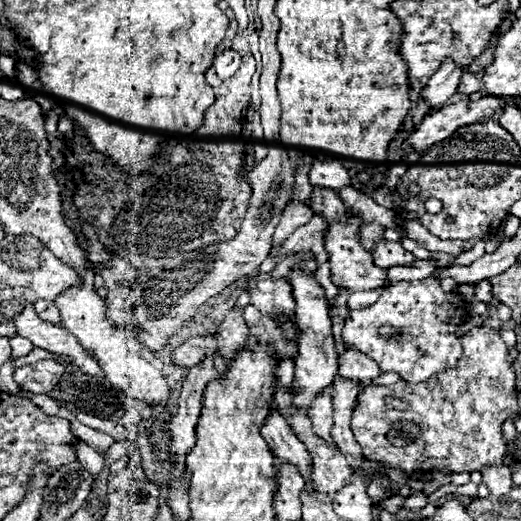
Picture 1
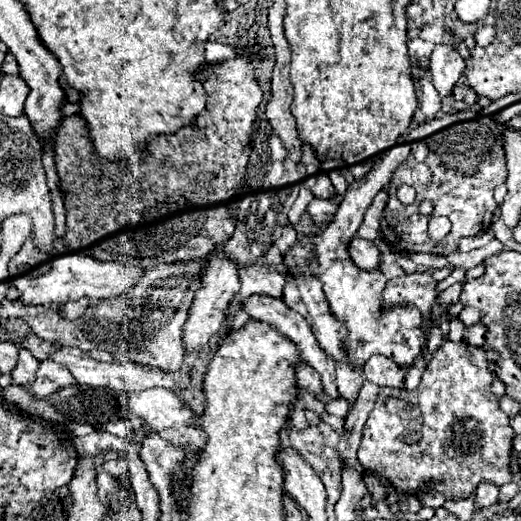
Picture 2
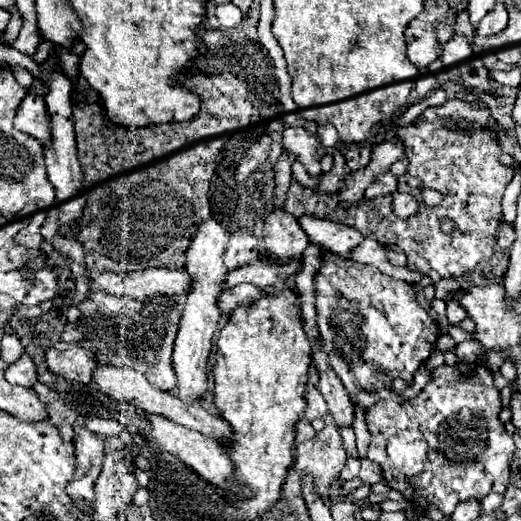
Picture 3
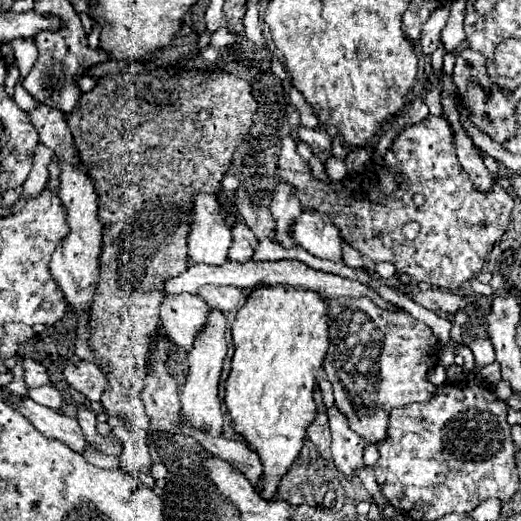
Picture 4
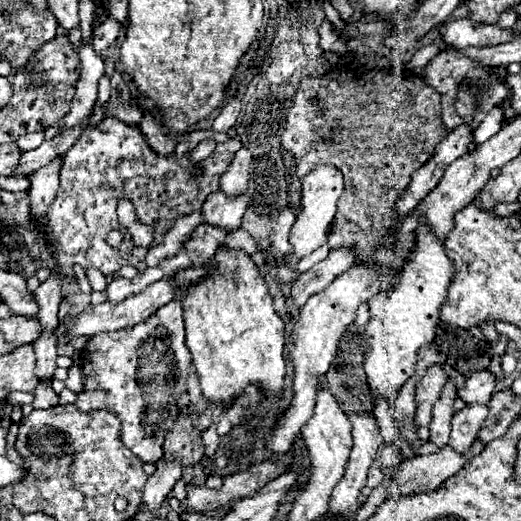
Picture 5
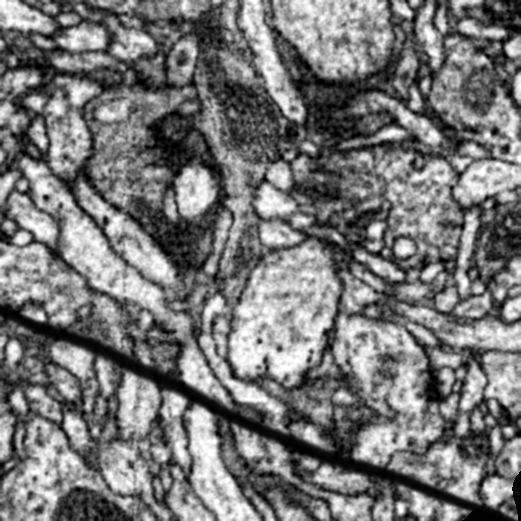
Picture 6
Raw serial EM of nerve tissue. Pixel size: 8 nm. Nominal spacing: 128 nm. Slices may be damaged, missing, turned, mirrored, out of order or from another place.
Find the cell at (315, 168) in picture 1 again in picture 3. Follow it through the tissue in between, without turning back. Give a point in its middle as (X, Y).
(329, 137)

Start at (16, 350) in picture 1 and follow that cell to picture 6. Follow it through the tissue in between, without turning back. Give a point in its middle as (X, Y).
(73, 423)

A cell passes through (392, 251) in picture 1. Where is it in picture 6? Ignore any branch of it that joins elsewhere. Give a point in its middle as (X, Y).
(270, 203)

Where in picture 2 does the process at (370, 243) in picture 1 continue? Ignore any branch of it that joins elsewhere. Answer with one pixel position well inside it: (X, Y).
(370, 228)

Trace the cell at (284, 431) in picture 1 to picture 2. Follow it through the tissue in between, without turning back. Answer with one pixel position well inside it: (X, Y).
(307, 489)

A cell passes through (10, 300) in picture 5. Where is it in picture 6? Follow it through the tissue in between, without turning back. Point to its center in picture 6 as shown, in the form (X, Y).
(475, 308)

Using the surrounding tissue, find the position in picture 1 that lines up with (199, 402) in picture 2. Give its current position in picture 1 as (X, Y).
(202, 403)

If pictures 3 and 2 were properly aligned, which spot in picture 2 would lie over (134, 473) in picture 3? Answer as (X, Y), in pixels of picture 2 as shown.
(140, 470)

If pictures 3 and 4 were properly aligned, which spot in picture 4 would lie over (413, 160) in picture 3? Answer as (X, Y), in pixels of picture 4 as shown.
(418, 177)

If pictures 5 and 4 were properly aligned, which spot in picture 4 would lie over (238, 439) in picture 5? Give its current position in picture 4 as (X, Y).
(282, 439)

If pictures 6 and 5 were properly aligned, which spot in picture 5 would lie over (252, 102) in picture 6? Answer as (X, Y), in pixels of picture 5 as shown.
(273, 97)

